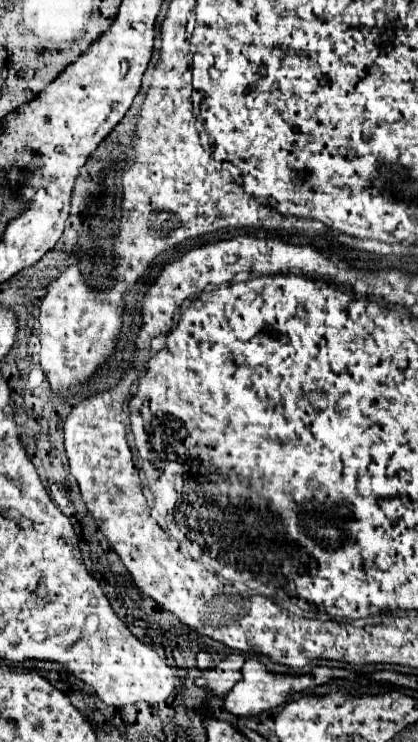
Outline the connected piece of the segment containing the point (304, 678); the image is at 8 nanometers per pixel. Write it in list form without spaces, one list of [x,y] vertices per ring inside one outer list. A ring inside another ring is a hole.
[[[246,657],[246,663],[242,667],[242,681],[238,681],[232,691],[226,695],[224,699],[224,707],[228,709],[228,713],[232,715],[240,715],[240,717],[252,717],[258,715],[262,711],[274,709],[282,703],[286,703],[288,697],[296,695],[296,693],[304,693],[308,689],[314,689],[318,685],[326,685],[332,679],[342,679],[346,677],[344,669],[330,669],[330,667],[314,667],[314,671],[310,675],[274,675],[268,673],[266,667],[256,659],[256,657]]]

